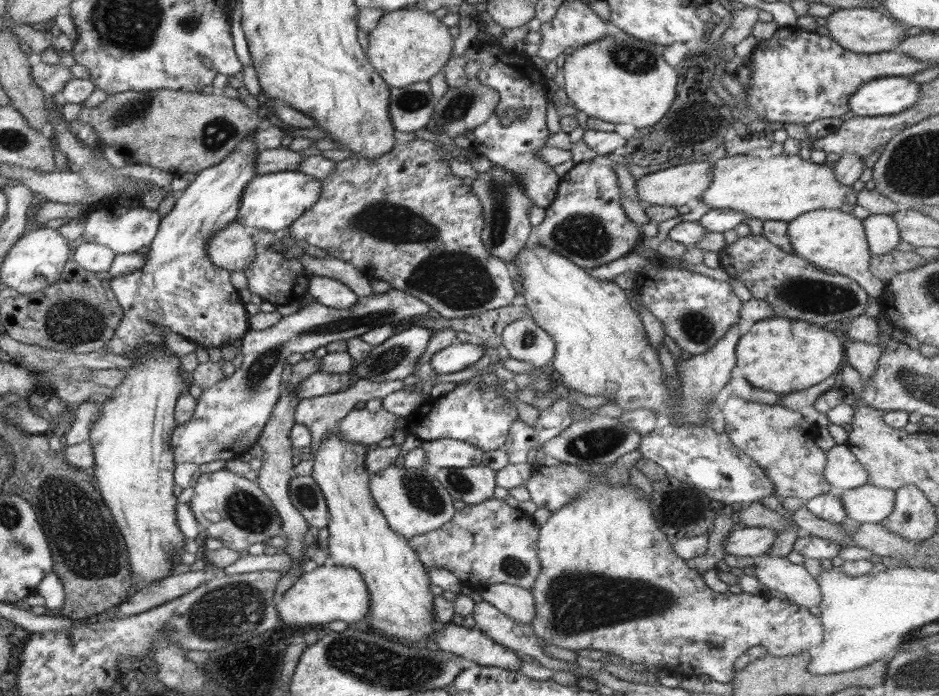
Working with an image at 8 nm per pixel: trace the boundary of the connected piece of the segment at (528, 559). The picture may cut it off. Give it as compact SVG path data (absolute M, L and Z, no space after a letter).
M492 497L480 504L466 505L463 509L457 510L450 522L438 530L410 538L409 545L416 551L420 562L427 569L437 566L449 570L461 580L463 585L472 589L480 590L498 583L531 589L541 569L536 548L539 527L532 515L519 509L511 500L504 501Z

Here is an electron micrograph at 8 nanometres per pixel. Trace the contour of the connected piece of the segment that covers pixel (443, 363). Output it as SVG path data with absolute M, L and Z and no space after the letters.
M458 342L447 346L429 358L426 371L437 374L450 374L464 368L473 367L485 354L486 346L475 342Z

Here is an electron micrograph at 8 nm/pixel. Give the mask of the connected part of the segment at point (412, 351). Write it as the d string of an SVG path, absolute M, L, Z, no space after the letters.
M418 326L396 331L387 341L379 345L373 345L368 356L363 361L356 362L352 373L357 379L366 378L374 382L404 380L406 376L410 376L414 372L416 361L421 358L423 352L427 349L432 333L432 330Z

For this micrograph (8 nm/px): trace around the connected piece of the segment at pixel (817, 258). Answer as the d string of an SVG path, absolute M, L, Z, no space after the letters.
M814 210L802 214L799 218L788 222L788 236L793 252L799 257L823 270L835 270L852 278L870 297L878 298L884 294L886 283L878 280L869 269L873 257L868 248L863 220L855 218L854 214L842 213L838 210Z

